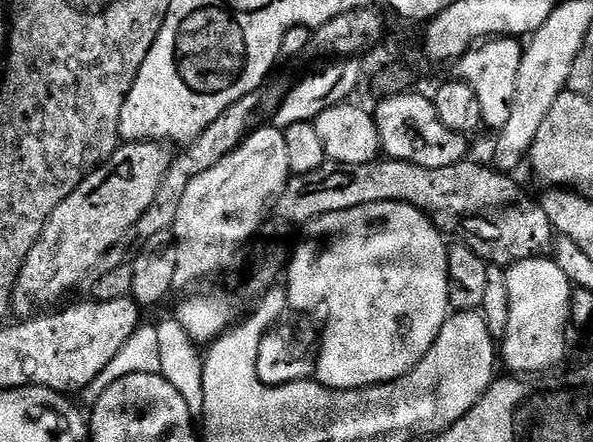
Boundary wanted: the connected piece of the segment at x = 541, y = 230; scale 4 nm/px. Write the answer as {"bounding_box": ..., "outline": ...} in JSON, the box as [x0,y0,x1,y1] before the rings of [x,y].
{"bounding_box":[276,158,551,268],"outline":[[[379,158],[364,165],[327,161],[312,173],[295,175],[276,200],[277,218],[287,224],[309,225],[328,213],[373,203],[407,203],[423,211],[439,231],[473,248],[488,265],[507,268],[522,259],[541,256],[551,246],[548,213],[509,174],[493,166],[463,161],[444,169],[424,169],[408,161]]]}

